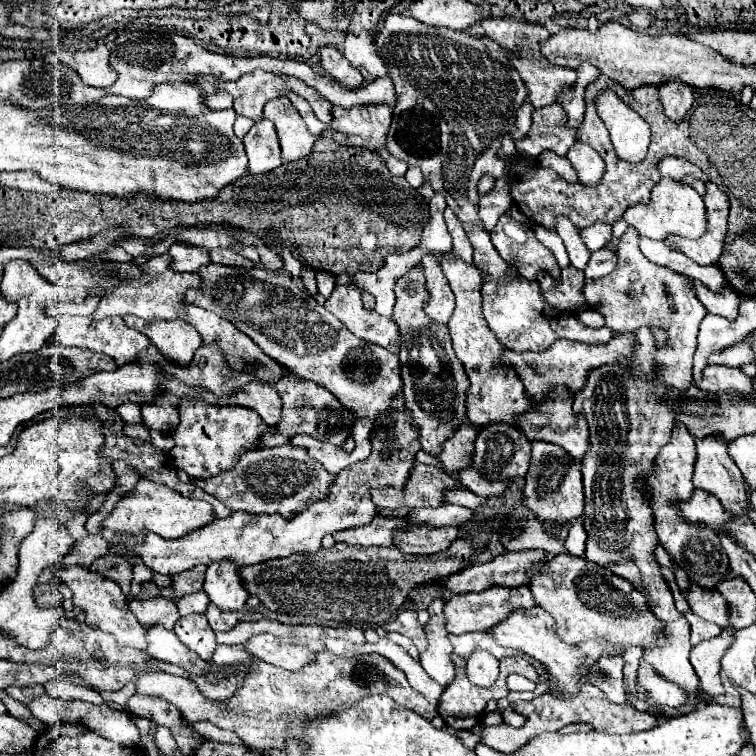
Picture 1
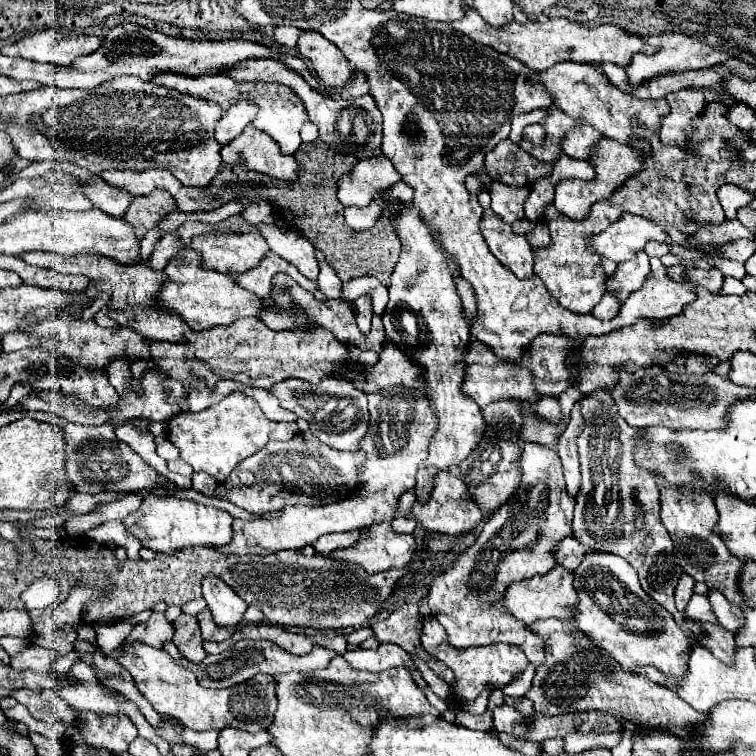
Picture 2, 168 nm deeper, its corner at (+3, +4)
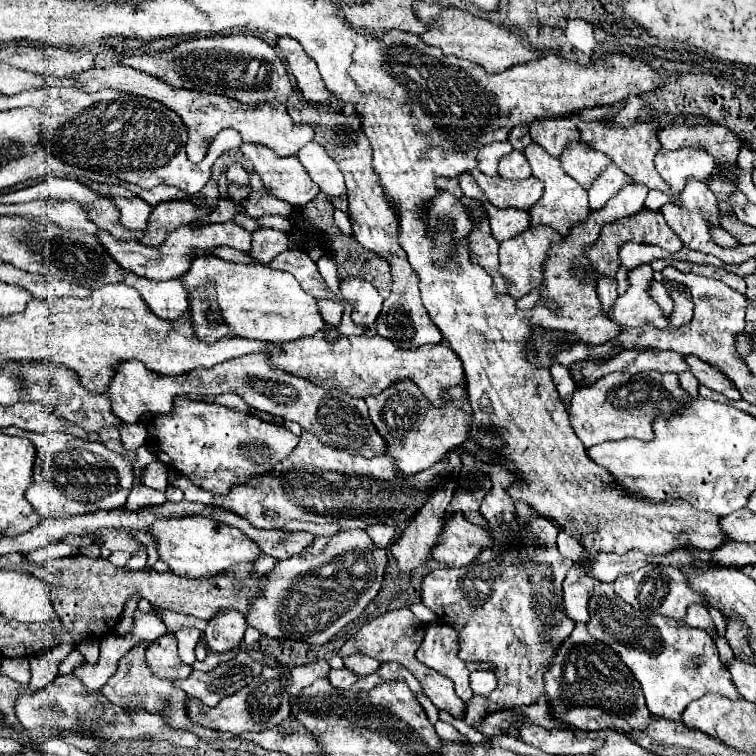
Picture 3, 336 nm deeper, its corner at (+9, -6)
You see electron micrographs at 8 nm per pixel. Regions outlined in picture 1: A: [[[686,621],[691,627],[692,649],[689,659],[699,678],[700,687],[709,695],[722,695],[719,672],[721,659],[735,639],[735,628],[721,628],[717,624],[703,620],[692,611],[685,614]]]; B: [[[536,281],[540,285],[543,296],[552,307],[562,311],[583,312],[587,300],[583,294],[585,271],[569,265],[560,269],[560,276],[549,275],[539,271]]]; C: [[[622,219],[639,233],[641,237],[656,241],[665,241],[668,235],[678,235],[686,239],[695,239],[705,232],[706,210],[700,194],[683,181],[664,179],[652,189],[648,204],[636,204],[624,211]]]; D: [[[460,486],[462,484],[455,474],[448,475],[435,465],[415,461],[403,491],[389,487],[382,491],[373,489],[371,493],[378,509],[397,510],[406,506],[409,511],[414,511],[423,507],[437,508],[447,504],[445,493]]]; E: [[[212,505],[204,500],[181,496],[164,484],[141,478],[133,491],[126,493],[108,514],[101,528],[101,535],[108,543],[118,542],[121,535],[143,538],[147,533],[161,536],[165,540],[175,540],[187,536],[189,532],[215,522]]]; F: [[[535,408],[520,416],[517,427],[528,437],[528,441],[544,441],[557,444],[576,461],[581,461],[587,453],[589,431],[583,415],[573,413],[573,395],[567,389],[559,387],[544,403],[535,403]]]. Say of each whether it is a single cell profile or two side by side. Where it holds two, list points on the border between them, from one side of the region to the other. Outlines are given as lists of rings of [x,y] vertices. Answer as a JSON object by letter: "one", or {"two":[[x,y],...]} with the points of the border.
{"A":{"two":[[723,629],[718,635],[699,641],[692,647]]},"B":"one","C":"one","D":"one","E":"one","F":"one"}

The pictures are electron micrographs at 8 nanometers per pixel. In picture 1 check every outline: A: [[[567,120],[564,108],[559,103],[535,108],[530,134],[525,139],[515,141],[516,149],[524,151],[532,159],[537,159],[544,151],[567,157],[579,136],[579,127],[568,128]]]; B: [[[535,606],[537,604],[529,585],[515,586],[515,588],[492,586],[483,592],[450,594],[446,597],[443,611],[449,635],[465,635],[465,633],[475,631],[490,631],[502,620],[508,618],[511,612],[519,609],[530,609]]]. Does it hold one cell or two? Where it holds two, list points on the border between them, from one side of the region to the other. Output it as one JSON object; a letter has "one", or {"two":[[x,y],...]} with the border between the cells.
{"A":"one","B":"one"}

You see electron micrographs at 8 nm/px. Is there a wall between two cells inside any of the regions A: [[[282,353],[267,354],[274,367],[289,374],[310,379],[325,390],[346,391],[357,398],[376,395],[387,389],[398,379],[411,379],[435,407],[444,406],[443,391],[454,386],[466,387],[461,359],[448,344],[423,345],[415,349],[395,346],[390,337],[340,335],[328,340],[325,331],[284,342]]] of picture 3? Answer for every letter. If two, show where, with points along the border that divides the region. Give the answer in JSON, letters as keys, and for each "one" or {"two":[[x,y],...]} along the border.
{"A":"one"}

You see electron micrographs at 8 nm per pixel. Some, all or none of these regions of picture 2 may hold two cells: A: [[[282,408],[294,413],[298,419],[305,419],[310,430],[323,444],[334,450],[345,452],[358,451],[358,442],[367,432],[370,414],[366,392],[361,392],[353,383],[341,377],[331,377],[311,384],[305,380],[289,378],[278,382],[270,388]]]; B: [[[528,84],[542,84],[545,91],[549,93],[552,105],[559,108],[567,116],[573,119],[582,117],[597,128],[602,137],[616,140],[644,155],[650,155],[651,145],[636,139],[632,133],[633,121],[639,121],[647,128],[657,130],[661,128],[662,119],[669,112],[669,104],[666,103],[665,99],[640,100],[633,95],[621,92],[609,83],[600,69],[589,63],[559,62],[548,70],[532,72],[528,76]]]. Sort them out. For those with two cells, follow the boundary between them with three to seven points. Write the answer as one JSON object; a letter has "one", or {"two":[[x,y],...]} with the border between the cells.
{"A":"one","B":"one"}

